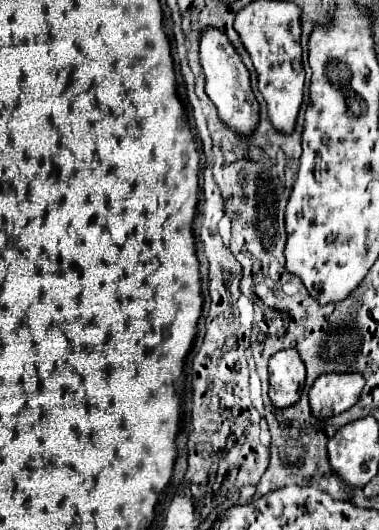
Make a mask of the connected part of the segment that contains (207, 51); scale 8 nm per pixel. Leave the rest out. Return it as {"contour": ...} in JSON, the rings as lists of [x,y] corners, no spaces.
{"contour":[[[215,27],[201,29],[201,65],[205,73],[205,91],[219,111],[219,119],[225,127],[235,131],[241,139],[251,139],[259,125],[259,103],[251,91],[251,77],[241,57],[229,43],[227,35]]]}

